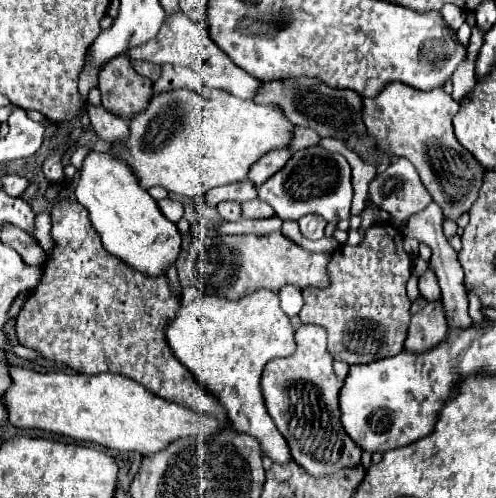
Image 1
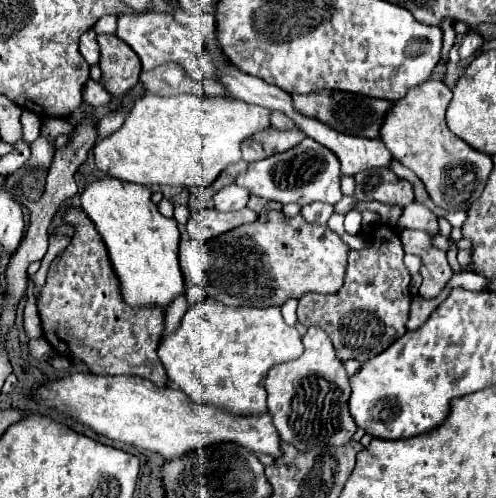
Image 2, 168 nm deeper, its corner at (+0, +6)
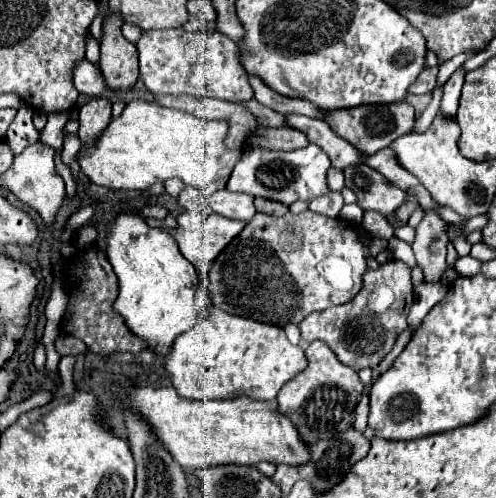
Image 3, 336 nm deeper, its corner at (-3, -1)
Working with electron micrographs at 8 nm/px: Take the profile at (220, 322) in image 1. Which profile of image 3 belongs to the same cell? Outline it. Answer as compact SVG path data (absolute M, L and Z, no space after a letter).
M207 307L199 313L197 323L181 333L173 349L165 361L165 371L169 373L175 391L185 399L197 399L197 401L213 401L213 399L229 399L229 397L255 397L255 399L275 399L283 383L299 375L307 367L305 353L301 347L293 347L285 331L281 327L271 327L265 323L257 323L245 317L223 313L219 307Z

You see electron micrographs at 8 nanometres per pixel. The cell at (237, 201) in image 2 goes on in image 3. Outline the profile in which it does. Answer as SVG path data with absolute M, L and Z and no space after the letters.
M227 189L213 193L209 205L211 205L213 213L223 215L223 217L229 217L229 219L239 219L239 221L243 221L243 223L251 221L253 215L257 213L251 195L231 193L231 191L227 191Z

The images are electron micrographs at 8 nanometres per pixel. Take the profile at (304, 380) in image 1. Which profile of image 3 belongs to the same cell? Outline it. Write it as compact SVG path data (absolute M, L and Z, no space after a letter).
M313 341L307 347L305 357L309 361L307 369L281 387L277 401L279 411L295 423L303 441L313 445L315 441L333 435L335 431L347 431L347 427L353 427L355 405L361 397L363 383L357 377L357 371L345 367L323 341Z

